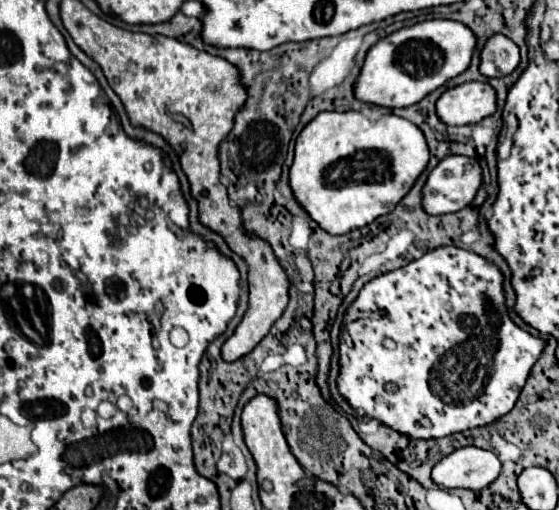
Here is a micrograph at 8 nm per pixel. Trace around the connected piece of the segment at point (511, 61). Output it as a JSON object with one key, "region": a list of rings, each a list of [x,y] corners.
{"region":[[[493,34],[481,52],[479,72],[487,78],[503,78],[511,74],[519,62],[519,46],[503,34]]]}

